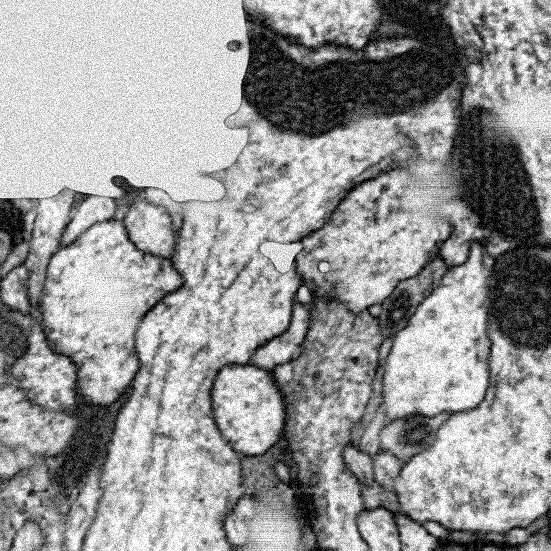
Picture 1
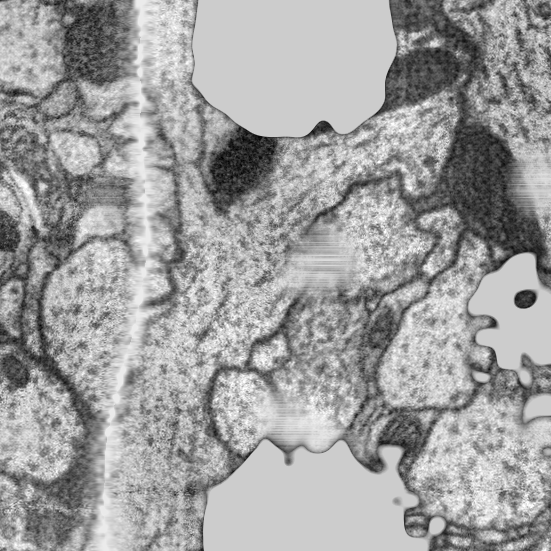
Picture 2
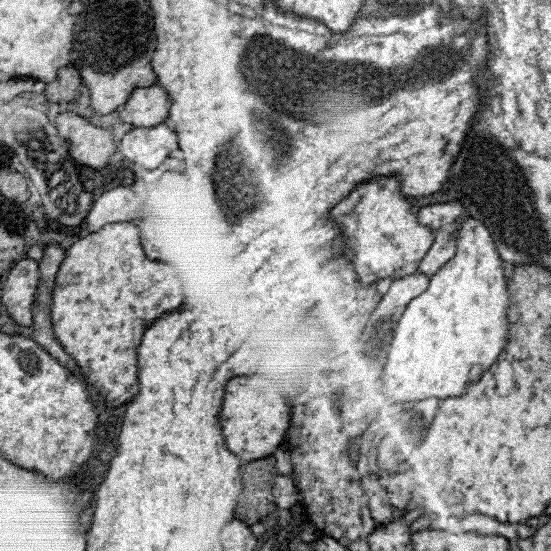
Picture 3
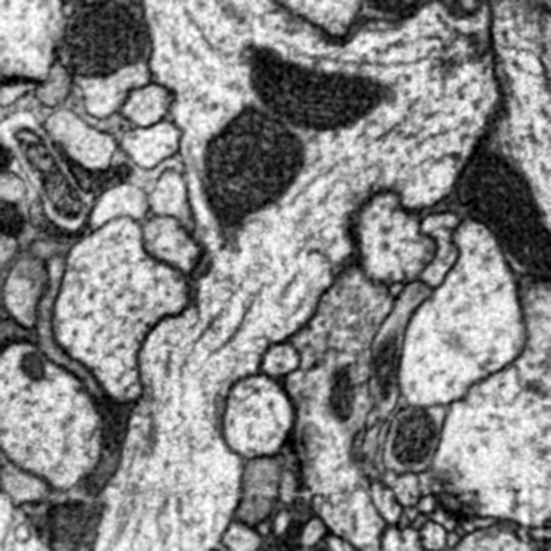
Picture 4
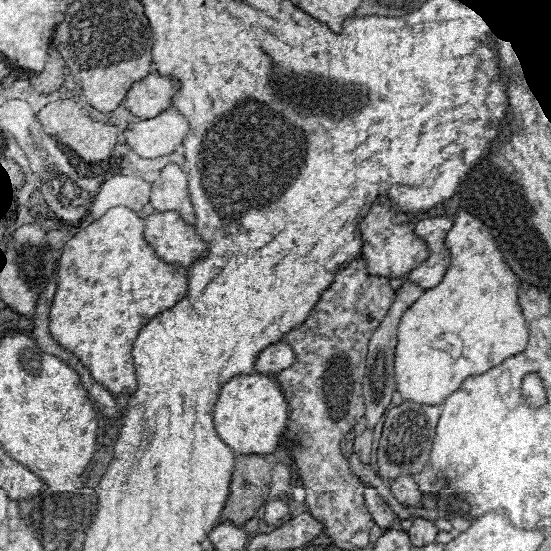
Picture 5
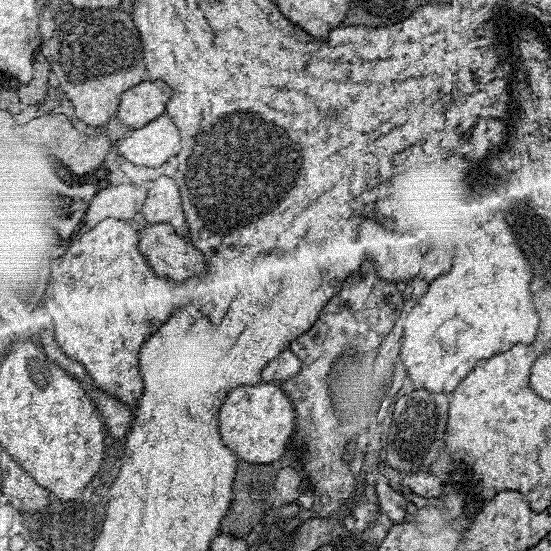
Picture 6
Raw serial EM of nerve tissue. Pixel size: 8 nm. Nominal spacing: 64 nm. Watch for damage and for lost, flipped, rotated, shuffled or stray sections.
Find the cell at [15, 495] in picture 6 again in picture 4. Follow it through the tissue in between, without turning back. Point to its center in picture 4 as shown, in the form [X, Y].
[20, 487]

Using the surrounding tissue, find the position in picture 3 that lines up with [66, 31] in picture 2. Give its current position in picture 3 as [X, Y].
[77, 18]

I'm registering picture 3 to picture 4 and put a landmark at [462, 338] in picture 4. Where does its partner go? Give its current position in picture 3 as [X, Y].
[454, 332]

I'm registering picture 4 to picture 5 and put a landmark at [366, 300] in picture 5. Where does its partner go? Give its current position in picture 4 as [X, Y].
[370, 302]

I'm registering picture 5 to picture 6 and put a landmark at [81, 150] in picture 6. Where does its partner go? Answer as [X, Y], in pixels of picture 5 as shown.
[90, 138]

